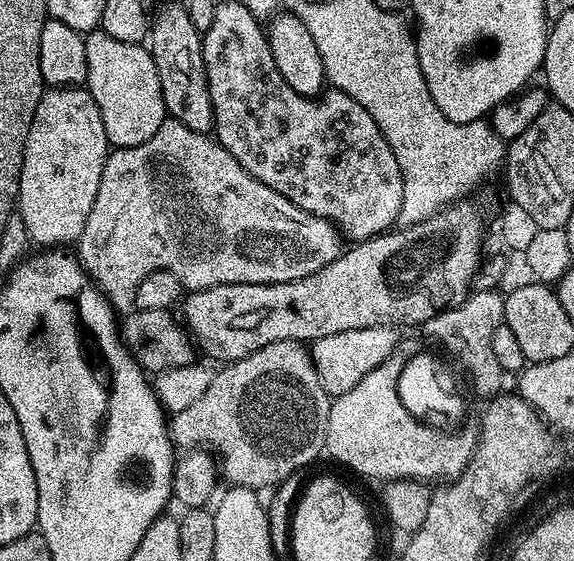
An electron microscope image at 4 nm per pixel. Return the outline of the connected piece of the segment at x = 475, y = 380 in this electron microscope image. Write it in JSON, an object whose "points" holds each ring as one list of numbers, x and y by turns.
{"points":[[483,290,470,292,462,305,455,305,452,309,445,309,427,319,423,326,437,341,445,344,445,349,453,353,453,357,469,372,469,381,473,389,484,399,492,399,502,392,501,380,503,374,499,363,495,363,495,355,491,351,491,335,495,327,503,323,505,315,505,299,500,292]]}

